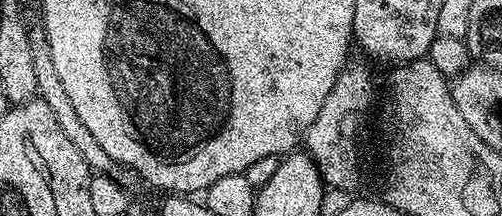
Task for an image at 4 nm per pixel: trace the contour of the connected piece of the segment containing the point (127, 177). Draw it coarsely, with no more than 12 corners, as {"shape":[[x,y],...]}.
{"shape":[[29,24],[38,89],[95,174],[129,193],[144,182],[100,147],[53,66],[47,31]]}

